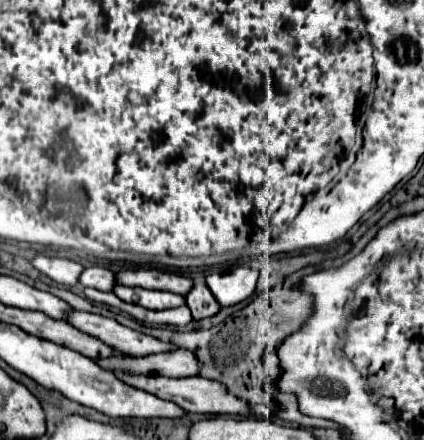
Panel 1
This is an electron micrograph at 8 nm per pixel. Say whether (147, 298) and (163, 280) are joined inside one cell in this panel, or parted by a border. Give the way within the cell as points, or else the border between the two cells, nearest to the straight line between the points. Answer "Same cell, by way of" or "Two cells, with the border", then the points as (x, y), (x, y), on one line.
Two cells, with the border (117, 284), (132, 287), (138, 286), (143, 287), (144, 289), (169, 291), (178, 295), (185, 296)

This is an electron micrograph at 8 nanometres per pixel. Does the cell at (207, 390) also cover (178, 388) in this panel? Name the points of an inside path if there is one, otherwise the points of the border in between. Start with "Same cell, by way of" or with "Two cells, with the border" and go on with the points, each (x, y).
Same cell, by way of (192, 392)

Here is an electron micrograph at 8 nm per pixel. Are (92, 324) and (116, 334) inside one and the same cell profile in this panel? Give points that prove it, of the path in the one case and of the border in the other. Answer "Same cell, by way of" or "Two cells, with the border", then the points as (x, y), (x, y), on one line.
Same cell, by way of (102, 330)

